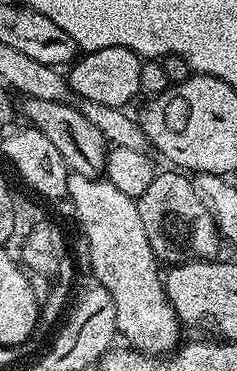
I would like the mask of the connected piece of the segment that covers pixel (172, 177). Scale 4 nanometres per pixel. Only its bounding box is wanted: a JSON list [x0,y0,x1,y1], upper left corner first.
[137,170,221,266]

